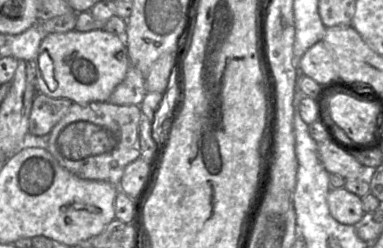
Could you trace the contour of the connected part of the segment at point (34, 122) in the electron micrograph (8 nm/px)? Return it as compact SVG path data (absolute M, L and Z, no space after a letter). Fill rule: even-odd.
M38 92L33 100L29 117L29 138L44 140L52 128L67 114L73 101L67 98L52 98Z

